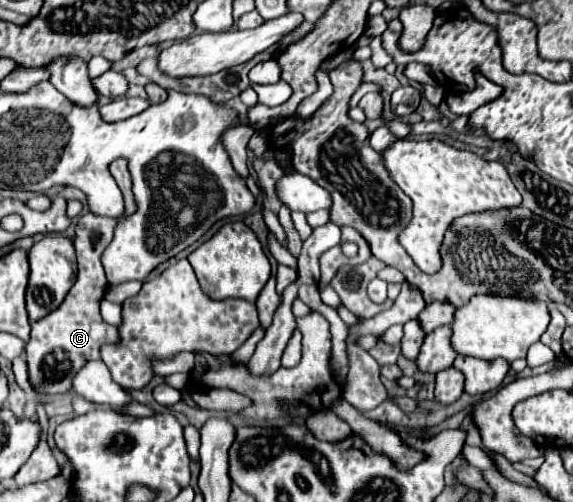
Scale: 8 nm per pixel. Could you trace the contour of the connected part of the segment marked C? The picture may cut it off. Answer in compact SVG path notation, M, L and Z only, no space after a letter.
M90 212L78 220L76 240L74 240L76 260L78 260L76 282L70 288L64 302L54 312L44 316L44 320L32 322L30 342L26 344L26 362L28 362L30 384L40 394L40 398L46 398L54 392L72 390L72 378L86 362L100 360L100 348L104 344L120 344L118 330L112 328L110 324L104 324L98 308L104 290L108 288L100 256L112 240L114 226L116 220L96 216Z

